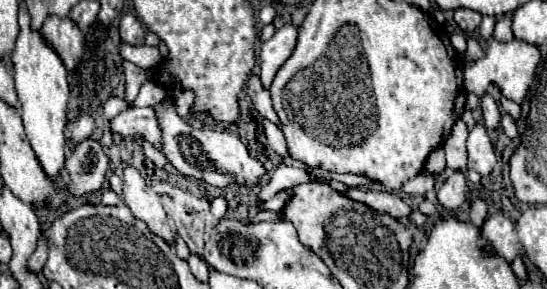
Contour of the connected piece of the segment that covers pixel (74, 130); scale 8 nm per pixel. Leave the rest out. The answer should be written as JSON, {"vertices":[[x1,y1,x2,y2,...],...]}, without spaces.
{"vertices":[[78,115,70,121,66,121,66,127,64,127,64,135,68,141,72,141,74,145,88,139,94,131,94,119,90,115]]}

